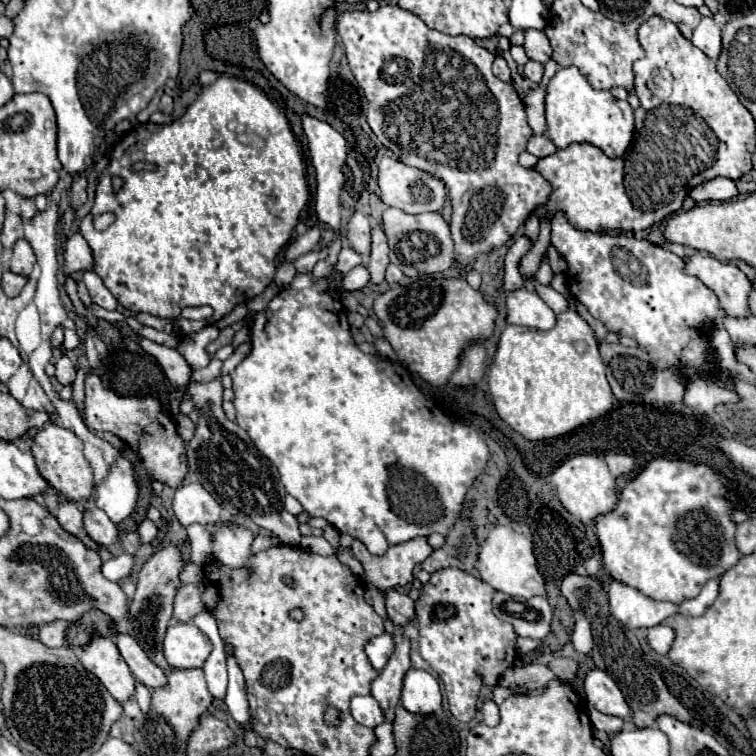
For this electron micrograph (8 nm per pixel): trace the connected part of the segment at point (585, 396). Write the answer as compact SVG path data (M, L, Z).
M572 300L570 308L558 314L556 326L548 332L506 326L488 370L488 386L498 416L528 440L566 436L578 426L600 420L616 402L606 380L596 336L578 316Z

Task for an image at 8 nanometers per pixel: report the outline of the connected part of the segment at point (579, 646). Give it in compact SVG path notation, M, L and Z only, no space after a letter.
M586 616L578 618L576 620L576 626L574 626L574 632L572 632L572 644L576 648L576 652L582 652L582 654L588 654L594 646L594 636L592 636L592 626L590 626L590 620Z

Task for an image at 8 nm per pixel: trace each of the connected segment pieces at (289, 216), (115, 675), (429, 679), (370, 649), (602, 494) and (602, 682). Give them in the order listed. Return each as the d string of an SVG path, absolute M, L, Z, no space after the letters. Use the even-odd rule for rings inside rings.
M218 76L216 82L202 86L198 98L186 108L184 116L170 122L170 124L158 124L154 128L142 128L142 124L134 126L132 130L128 130L120 142L114 146L112 156L110 156L110 164L106 166L106 170L100 174L98 178L98 186L96 186L96 200L92 206L92 212L88 216L84 216L80 220L80 234L86 238L86 242L92 248L94 254L94 272L104 280L106 288L112 292L114 298L118 298L118 302L124 308L130 308L132 312L148 312L154 316L162 316L162 318L176 318L176 324L180 328L182 334L188 332L196 332L200 328L204 328L206 324L210 324L212 320L184 320L180 318L182 308L186 306L204 306L210 304L214 308L214 316L212 318L222 318L226 316L238 302L246 302L248 300L248 286L250 286L250 276L260 276L258 280L258 294L264 292L264 288L274 280L276 274L276 258L278 252L290 242L292 236L292 226L296 226L300 210L306 206L309 201L310 192L306 179L306 165L302 156L300 156L300 148L298 142L294 140L292 128L286 120L286 116L272 104L272 100L254 84L246 82L246 80L238 80L232 76ZM134 162L148 162L154 166L154 170L140 170L140 172L132 172L130 166ZM112 176L120 176L124 186L114 192L112 188ZM104 212L112 212L116 216L114 224L108 226L106 230L98 232L92 224L92 218L96 214L104 214Z
M94 634L84 646L80 662L88 672L98 676L98 680L120 704L134 696L134 676L110 638Z
M408 670L402 688L402 706L414 714L432 714L442 706L438 680L426 670Z
M380 634L380 636L374 636L366 646L364 646L364 652L372 664L374 670L382 670L388 662L388 658L392 656L394 652L394 638L390 634Z
M578 454L568 458L558 470L552 472L550 480L562 506L580 522L590 522L602 514L608 514L618 502L616 480L612 478L606 462L594 454Z
M590 670L584 680L586 702L590 708L600 710L602 714L626 718L630 714L630 706L618 688L618 684L604 670Z

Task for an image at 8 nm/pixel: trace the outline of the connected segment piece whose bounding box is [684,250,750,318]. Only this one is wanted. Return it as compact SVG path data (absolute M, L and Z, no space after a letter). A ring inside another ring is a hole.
M698 250L692 256L688 256L684 272L702 280L718 296L722 308L730 318L740 318L750 314L748 310L750 280L734 264L720 262L708 252Z

